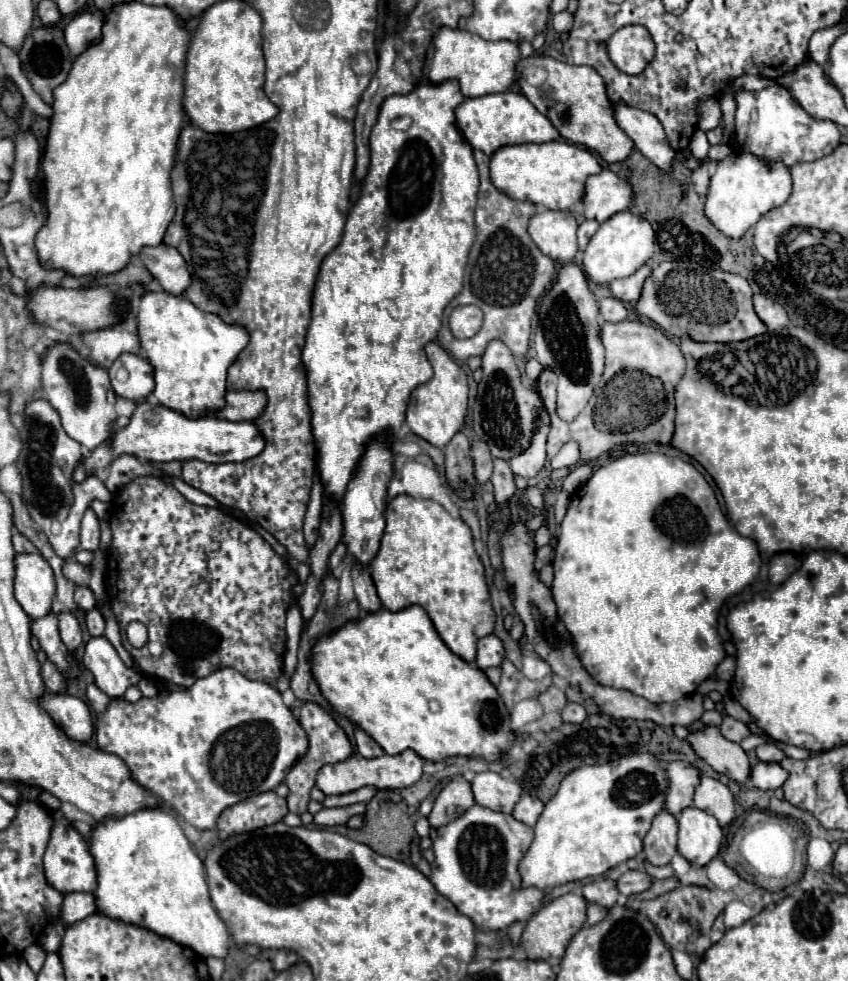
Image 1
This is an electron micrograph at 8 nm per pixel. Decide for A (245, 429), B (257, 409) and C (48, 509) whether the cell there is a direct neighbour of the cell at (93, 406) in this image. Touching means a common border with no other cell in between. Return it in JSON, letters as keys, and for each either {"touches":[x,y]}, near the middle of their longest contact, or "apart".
{"A":{"touches":[103,443]},"B":"apart","C":{"touches":[63,427]}}

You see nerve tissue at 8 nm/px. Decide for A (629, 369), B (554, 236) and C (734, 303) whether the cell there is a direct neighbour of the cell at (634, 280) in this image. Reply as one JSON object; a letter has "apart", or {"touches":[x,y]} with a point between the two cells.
{"A":"apart","B":"apart","C":{"touches":[643,285]}}

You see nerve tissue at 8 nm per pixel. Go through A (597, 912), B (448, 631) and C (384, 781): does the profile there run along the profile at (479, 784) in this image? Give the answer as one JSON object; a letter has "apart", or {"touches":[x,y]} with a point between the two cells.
{"A":"apart","B":"apart","C":"apart"}

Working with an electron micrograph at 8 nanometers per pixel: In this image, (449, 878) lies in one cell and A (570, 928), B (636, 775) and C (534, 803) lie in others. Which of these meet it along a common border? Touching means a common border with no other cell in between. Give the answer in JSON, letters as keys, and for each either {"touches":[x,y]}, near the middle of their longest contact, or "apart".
{"A":{"touches":[533,914]},"B":{"touches":[519,863]},"C":{"touches":[520,820]}}

